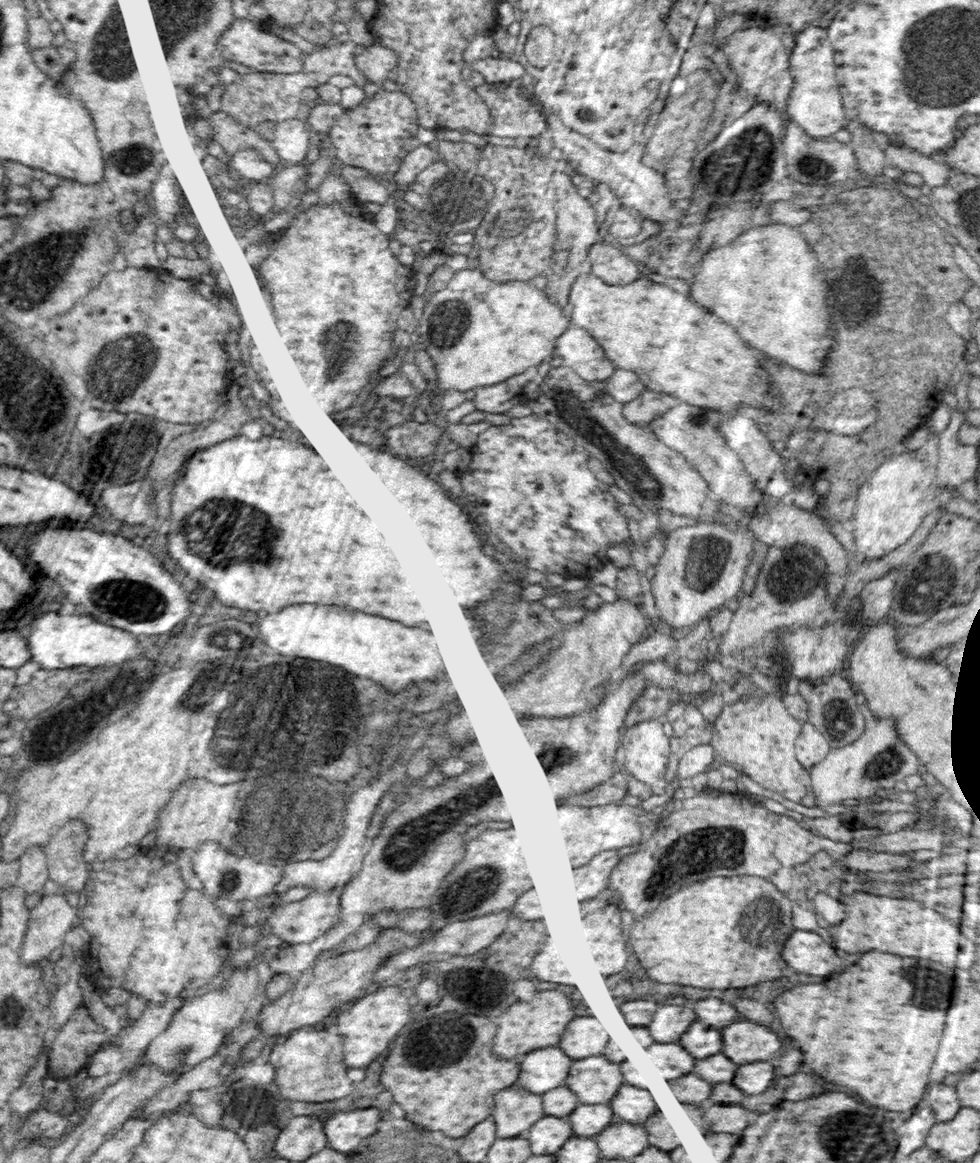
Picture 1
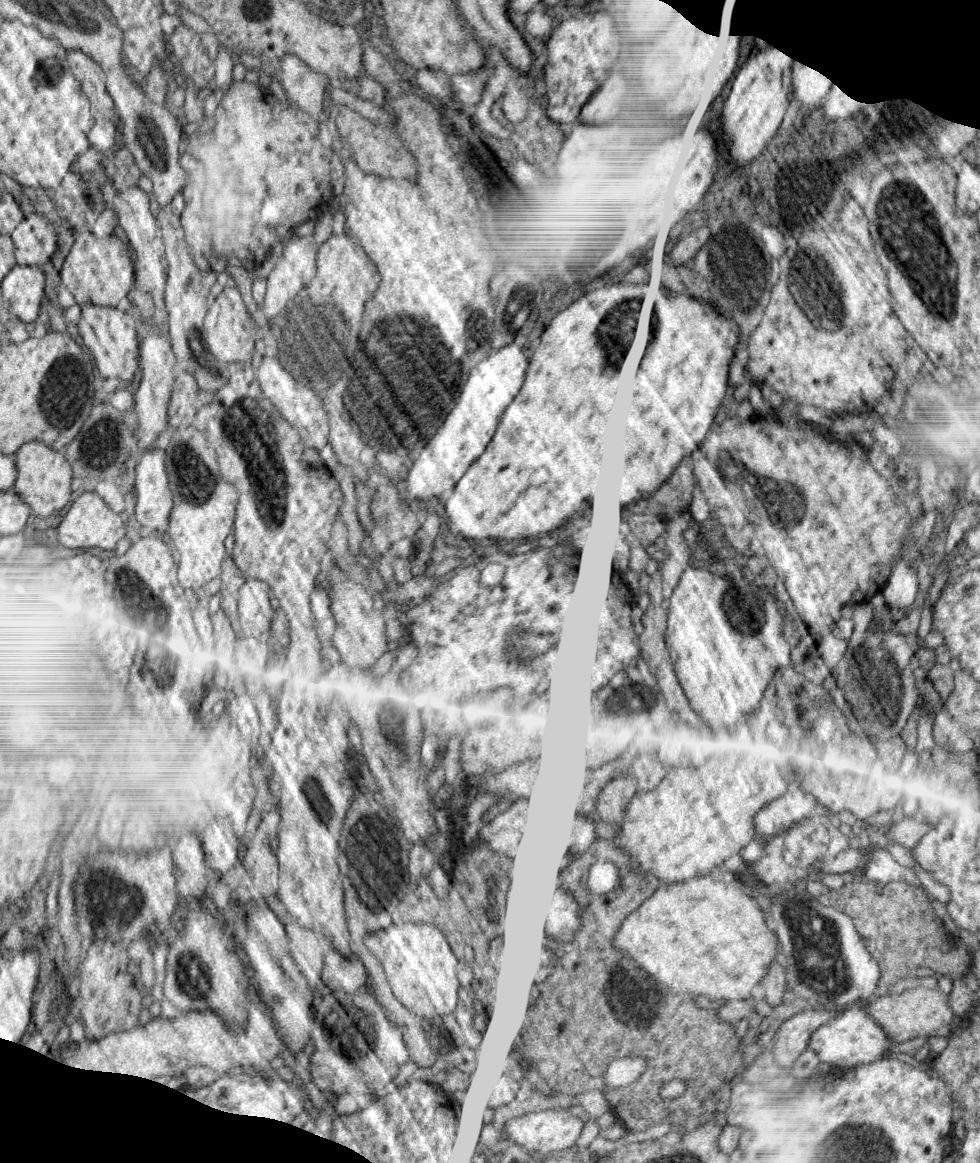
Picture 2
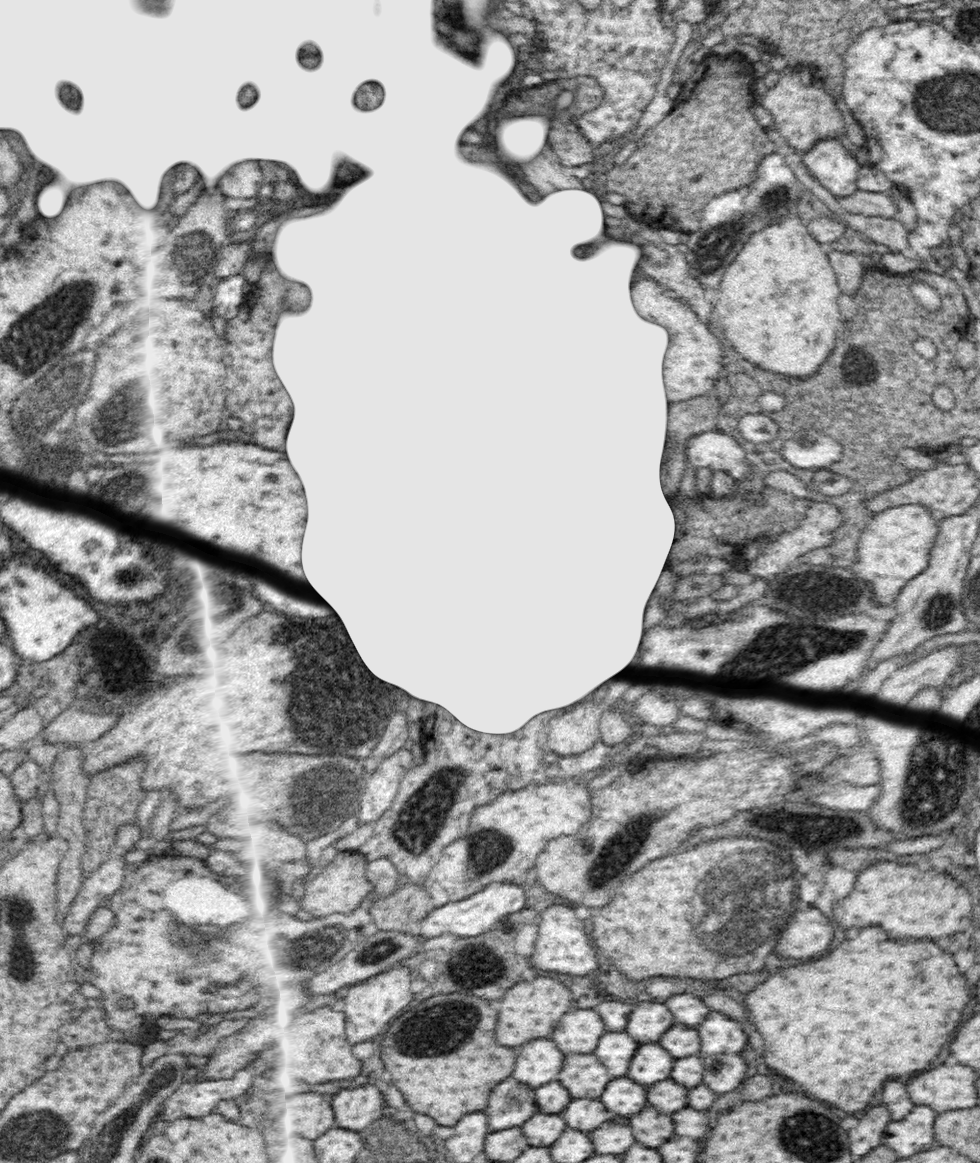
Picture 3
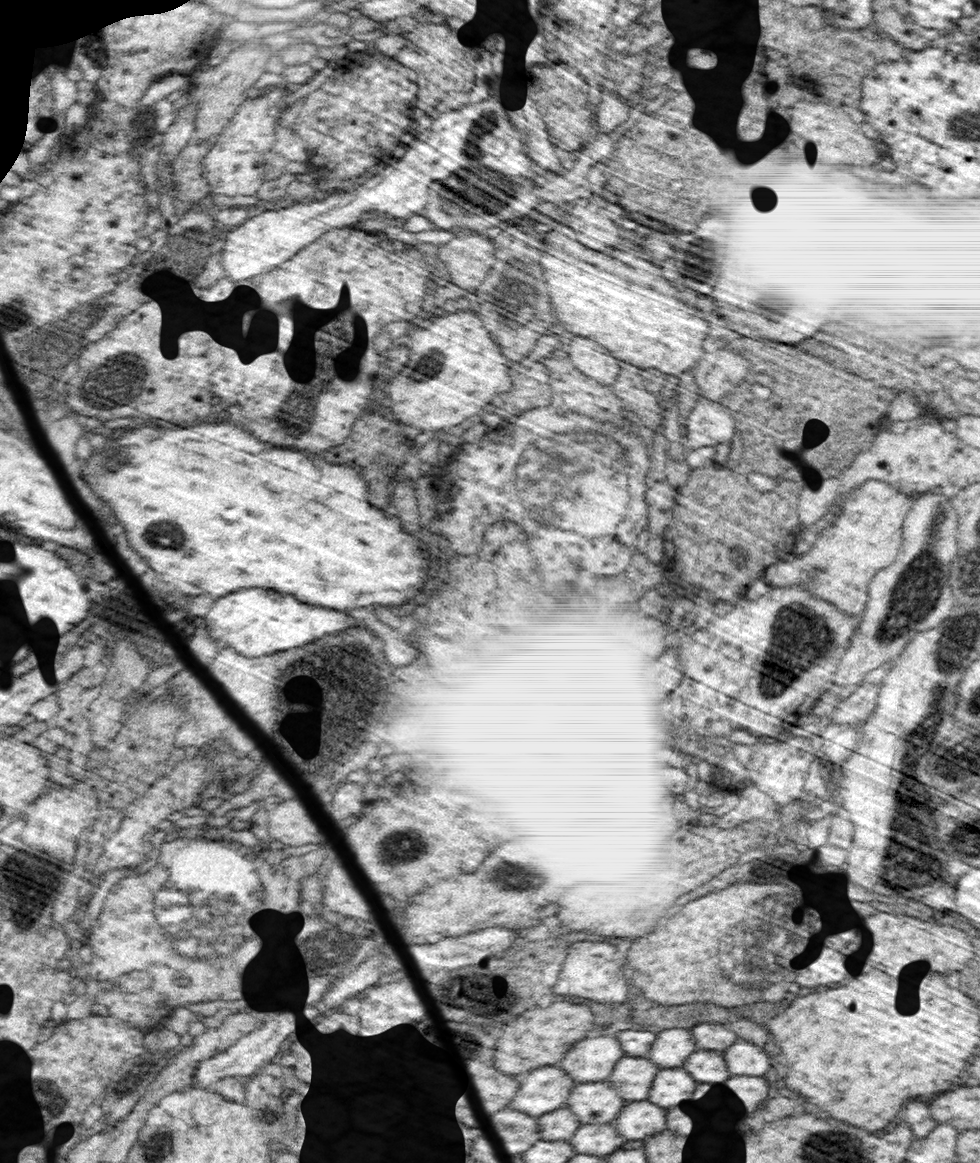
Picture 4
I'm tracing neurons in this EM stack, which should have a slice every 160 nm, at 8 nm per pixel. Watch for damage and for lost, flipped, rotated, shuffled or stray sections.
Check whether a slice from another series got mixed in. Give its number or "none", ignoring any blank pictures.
none

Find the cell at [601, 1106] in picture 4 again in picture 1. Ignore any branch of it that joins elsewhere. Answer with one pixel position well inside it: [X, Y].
[595, 1080]

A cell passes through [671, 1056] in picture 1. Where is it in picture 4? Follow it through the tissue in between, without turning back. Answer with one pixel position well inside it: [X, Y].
[674, 1088]

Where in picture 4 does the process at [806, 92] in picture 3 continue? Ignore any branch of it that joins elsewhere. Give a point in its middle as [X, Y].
[823, 131]

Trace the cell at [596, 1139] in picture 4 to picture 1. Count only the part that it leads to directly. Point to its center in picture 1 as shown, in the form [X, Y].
[590, 1122]

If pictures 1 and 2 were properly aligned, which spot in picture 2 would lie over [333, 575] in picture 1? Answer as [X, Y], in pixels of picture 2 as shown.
[522, 444]

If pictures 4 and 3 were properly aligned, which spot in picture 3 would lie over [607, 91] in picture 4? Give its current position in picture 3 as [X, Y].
[618, 104]

